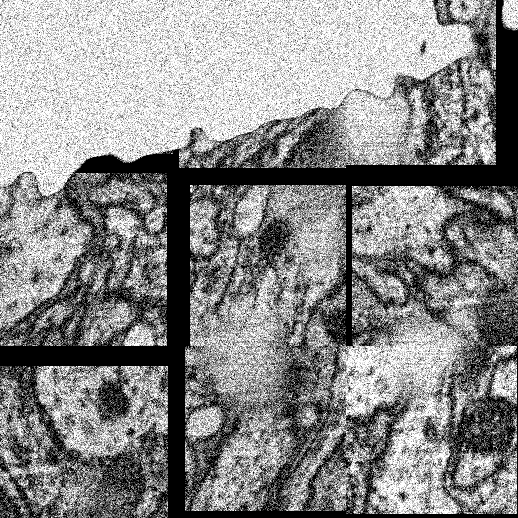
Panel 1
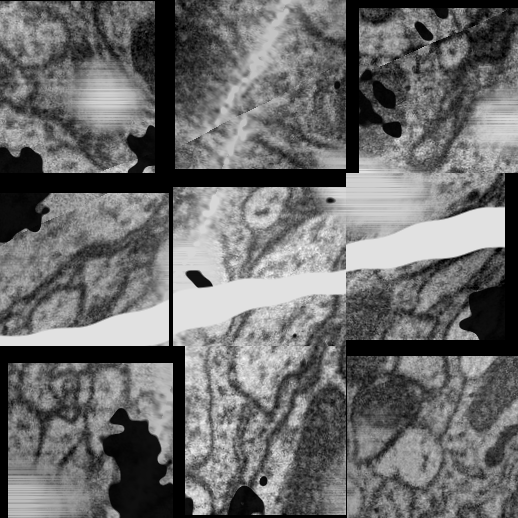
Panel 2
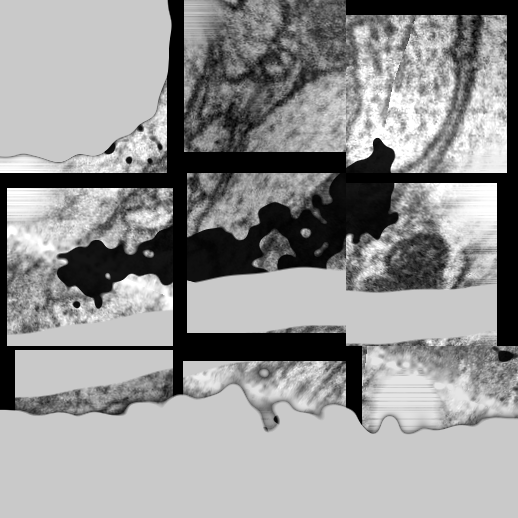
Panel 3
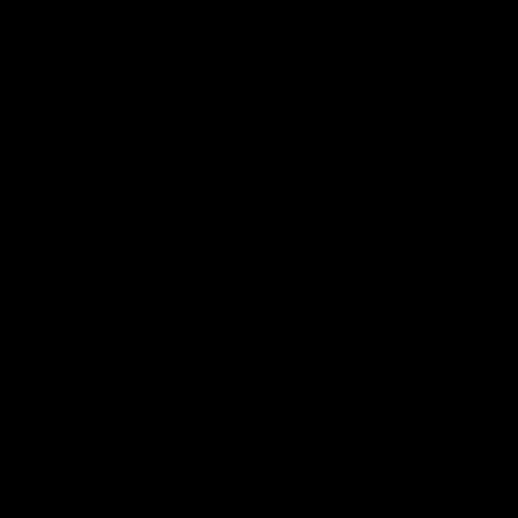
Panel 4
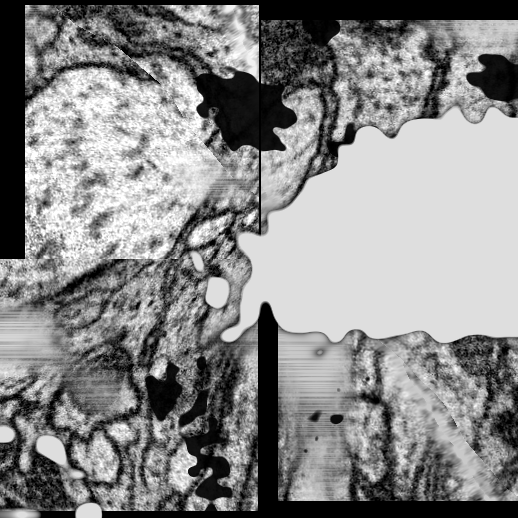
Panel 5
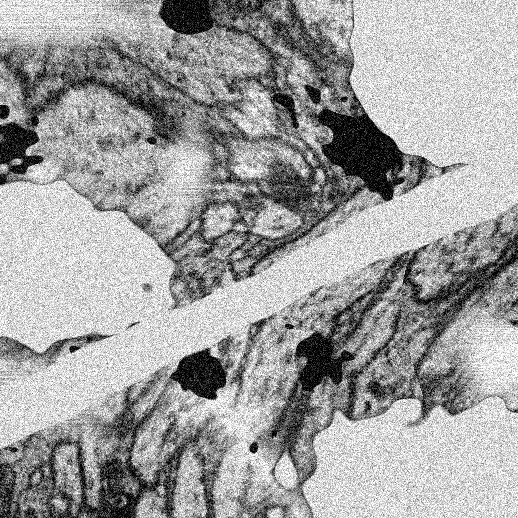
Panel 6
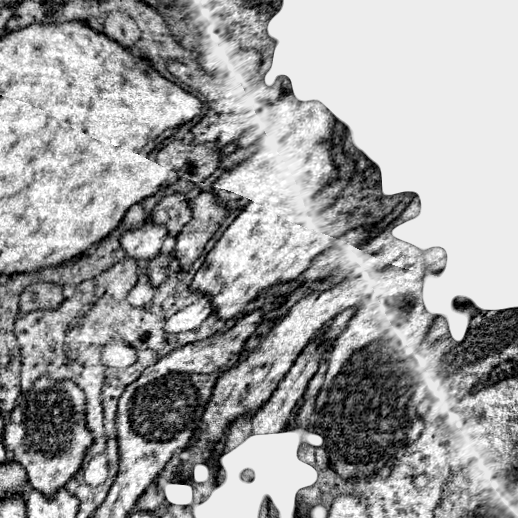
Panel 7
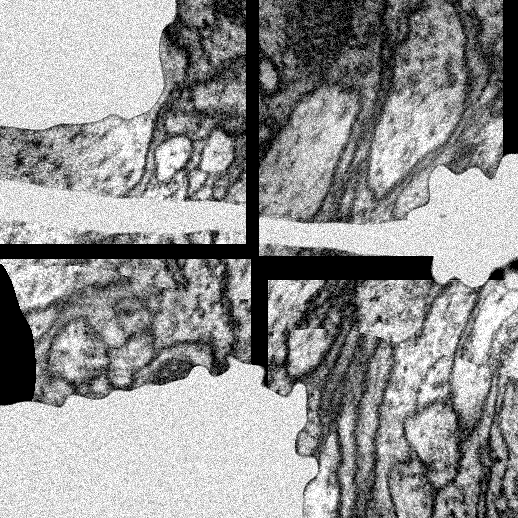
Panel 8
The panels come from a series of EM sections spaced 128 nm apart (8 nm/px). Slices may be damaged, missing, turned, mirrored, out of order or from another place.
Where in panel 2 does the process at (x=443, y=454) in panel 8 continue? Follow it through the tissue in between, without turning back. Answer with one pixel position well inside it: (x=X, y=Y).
(x=422, y=360)

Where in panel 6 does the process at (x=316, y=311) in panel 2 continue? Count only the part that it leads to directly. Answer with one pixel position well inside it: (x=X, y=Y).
(x=302, y=310)

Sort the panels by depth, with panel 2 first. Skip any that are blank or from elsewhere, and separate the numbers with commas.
2, 1, 6, 8, 5, 3, 7

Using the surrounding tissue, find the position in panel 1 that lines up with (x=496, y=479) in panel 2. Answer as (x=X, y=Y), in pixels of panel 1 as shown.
(x=286, y=332)

